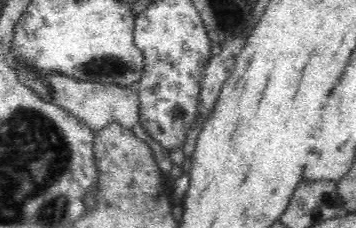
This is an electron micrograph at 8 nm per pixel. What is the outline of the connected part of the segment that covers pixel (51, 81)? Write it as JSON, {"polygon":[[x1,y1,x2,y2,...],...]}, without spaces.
{"polygon":[[21,70,22,83,32,88,38,97,53,103,74,117,81,119,92,132,97,132,109,123,118,122,125,128,132,128,139,122,139,91,134,85,119,86,96,82,79,82,65,75,48,75,46,79,35,79,29,70]]}

